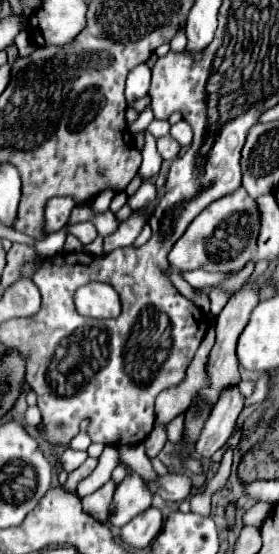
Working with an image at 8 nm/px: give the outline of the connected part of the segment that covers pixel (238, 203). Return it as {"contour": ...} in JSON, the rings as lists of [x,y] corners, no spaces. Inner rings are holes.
{"contour":[[[238,188],[234,194],[216,200],[208,206],[184,232],[184,236],[174,244],[168,254],[168,262],[178,272],[190,272],[204,268],[208,272],[232,272],[242,270],[256,250],[258,238],[258,210],[256,202],[246,194],[244,188]]]}

